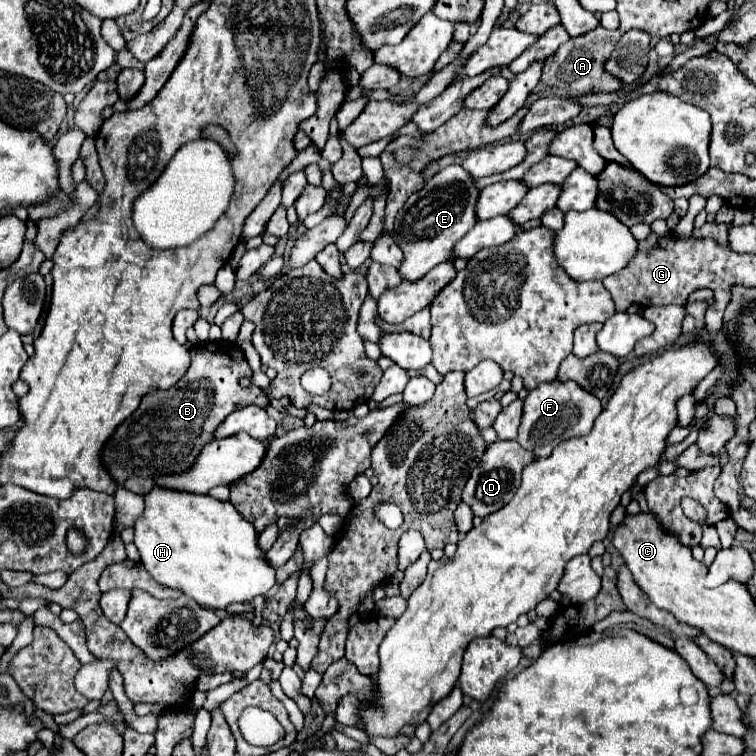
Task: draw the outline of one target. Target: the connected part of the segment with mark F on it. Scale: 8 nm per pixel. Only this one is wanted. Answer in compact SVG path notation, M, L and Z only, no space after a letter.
M552 381L552 383L538 385L524 399L524 413L522 413L520 433L516 441L524 449L532 451L536 457L548 457L558 443L578 435L586 435L592 429L600 411L602 411L600 399L580 389L580 385L576 385L574 381L564 381L564 383Z

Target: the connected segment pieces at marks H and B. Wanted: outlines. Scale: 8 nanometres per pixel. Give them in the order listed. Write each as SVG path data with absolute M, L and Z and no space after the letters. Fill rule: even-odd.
M154 485L150 493L144 495L144 505L144 513L134 523L134 545L140 551L142 565L158 583L180 589L198 605L212 609L224 609L234 601L248 603L252 597L264 595L274 587L274 569L268 565L264 553L258 547L256 529L252 523L240 517L230 501L218 501L210 495L184 493Z
M226 341L198 343L190 349L190 357L192 365L182 381L166 391L148 393L134 415L126 419L106 443L102 461L118 485L130 475L160 477L166 473L184 473L200 455L200 449L214 439L212 433L224 417L244 405L268 405L268 397L260 387L240 385L240 379L250 377L252 369L236 345Z

